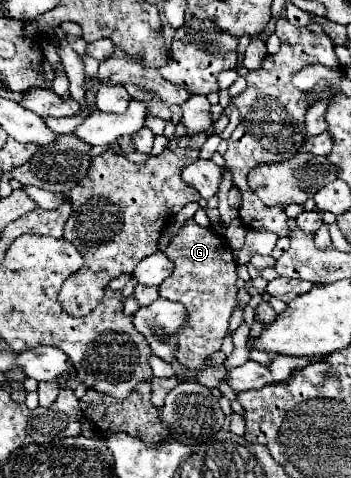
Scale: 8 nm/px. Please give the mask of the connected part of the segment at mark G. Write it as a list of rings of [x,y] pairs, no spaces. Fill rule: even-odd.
[[[188,219],[180,231],[170,239],[164,255],[172,259],[174,271],[164,283],[160,283],[158,293],[164,299],[178,301],[186,307],[186,323],[176,331],[176,359],[190,369],[204,369],[206,357],[220,349],[222,337],[228,331],[228,319],[236,307],[236,259],[232,249],[228,249],[226,239],[216,235],[210,227],[196,225]]]

